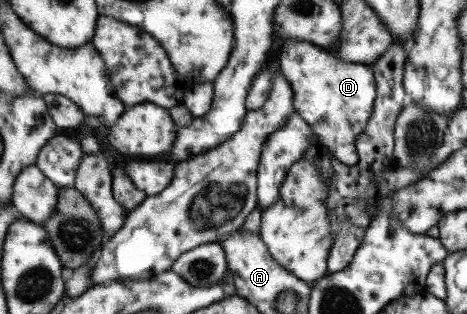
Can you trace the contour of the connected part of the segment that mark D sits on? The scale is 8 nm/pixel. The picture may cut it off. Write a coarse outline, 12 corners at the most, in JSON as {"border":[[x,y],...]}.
{"border":[[304,40],[276,59],[294,111],[338,162],[372,113],[369,65]]}

